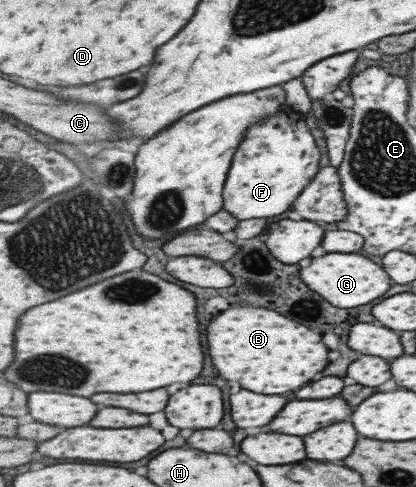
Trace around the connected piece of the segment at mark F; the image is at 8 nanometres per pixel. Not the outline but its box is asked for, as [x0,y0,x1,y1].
[224,105,323,221]

